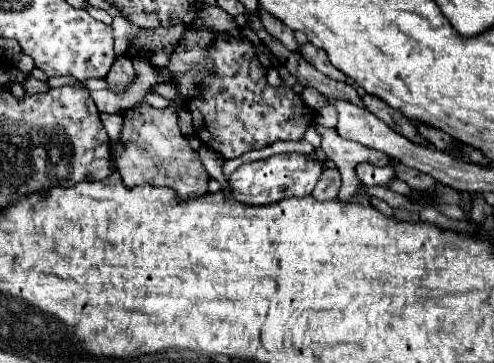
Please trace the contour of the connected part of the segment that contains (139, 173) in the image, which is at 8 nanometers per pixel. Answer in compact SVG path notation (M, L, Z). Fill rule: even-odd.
M147 102L127 108L123 112L123 128L119 144L123 150L119 154L113 154L113 160L125 186L137 186L137 184L169 186L179 194L179 198L207 194L209 174L203 168L199 154L191 150L187 138L181 134L177 126L175 108L159 110Z

